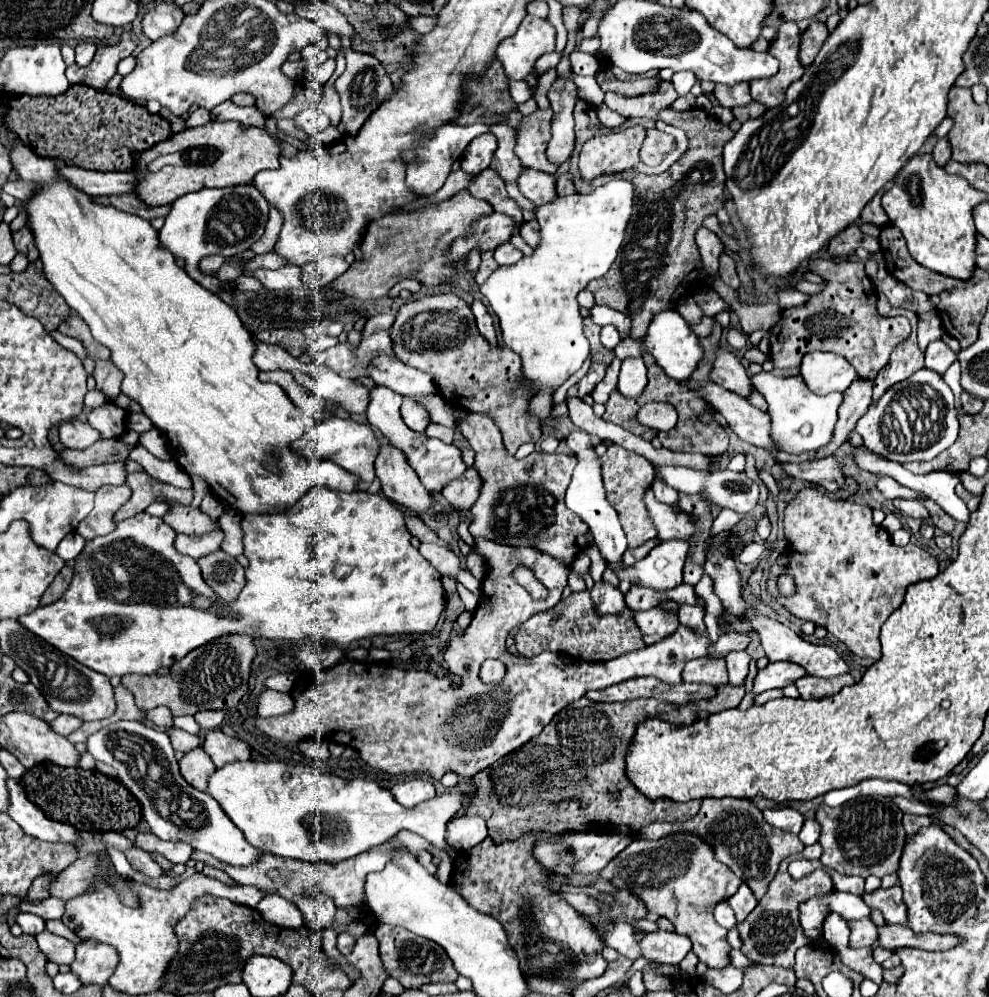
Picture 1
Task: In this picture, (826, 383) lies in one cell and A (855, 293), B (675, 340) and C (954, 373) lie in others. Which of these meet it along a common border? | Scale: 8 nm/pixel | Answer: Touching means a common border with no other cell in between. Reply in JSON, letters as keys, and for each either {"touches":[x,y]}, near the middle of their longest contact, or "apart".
{"A":{"touches":[831,352]},"B":"apart","C":"apart"}

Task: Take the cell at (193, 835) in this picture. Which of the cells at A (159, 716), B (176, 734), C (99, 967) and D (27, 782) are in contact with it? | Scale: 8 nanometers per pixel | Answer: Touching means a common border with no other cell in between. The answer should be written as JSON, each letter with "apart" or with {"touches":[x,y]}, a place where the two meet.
{"A":{"touches":[153,725]},"B":{"touches":[171,744]},"C":"apart","D":{"touches":[132,794]}}

